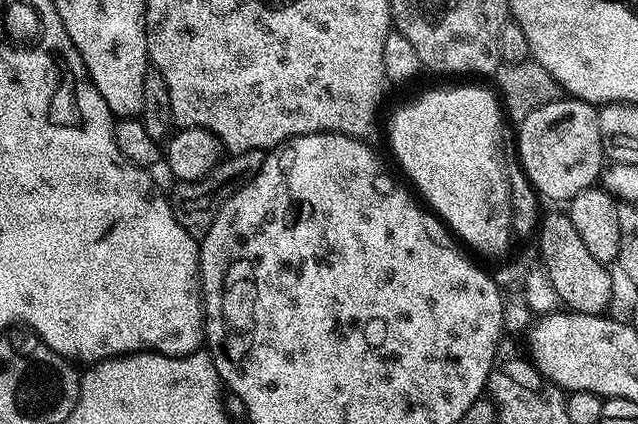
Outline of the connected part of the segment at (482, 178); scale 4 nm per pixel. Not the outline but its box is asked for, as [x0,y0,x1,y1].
[390,88,514,256]

